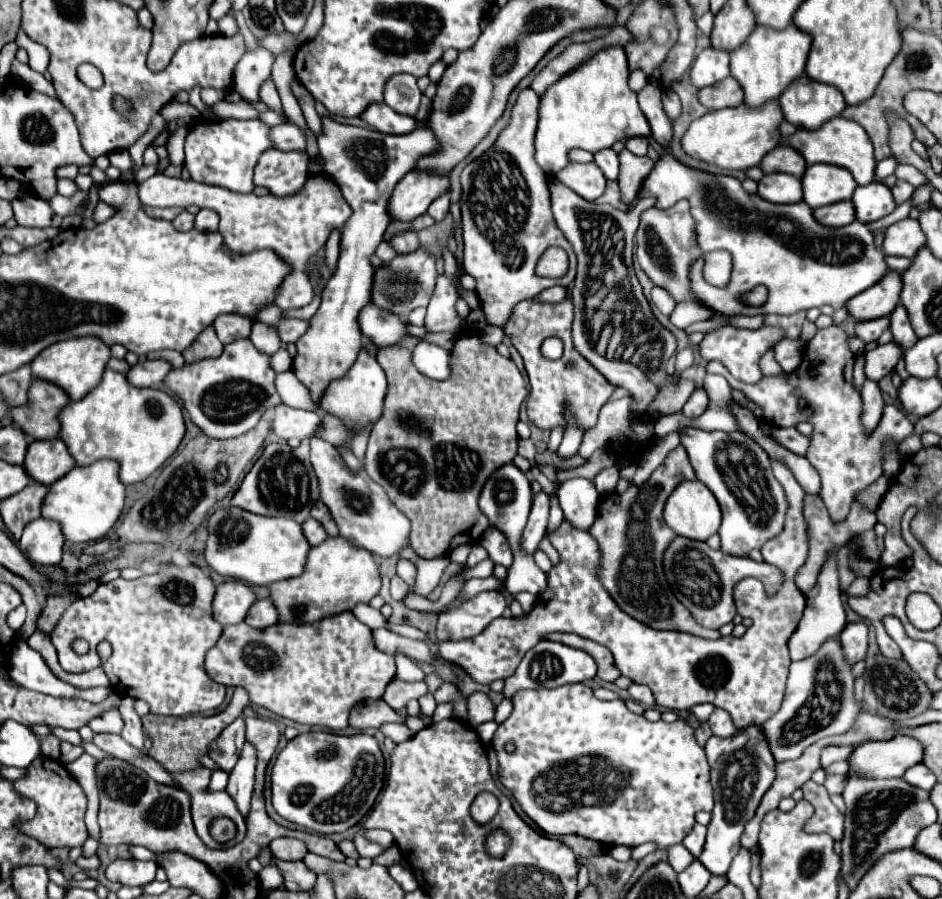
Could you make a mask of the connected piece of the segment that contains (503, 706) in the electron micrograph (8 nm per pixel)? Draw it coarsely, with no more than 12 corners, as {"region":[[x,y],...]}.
{"region":[[511,698],[497,706],[495,722],[501,724],[513,712]]}

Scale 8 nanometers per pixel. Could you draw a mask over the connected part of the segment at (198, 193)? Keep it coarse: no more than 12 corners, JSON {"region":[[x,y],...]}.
{"region":[[155,174],[145,206],[215,210],[231,252],[273,250],[281,310],[311,302],[307,262],[353,214],[337,182],[237,194]]}

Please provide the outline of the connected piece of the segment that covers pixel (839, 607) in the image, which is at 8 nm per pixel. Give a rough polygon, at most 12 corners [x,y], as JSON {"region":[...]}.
{"region":[[829,552],[789,638],[791,660],[845,628],[837,552]]}

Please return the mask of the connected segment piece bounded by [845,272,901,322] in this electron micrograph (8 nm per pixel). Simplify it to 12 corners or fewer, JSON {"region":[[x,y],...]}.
{"region":[[891,272],[845,308],[855,322],[875,320],[899,304],[901,276]]}

